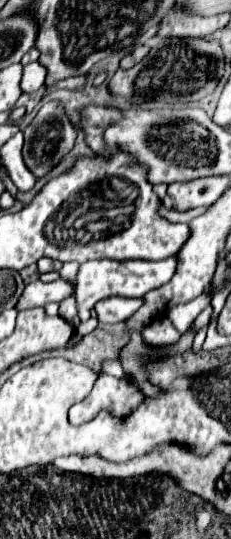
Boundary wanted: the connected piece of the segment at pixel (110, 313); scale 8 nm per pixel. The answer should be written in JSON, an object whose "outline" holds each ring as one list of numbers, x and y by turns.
{"outline":[[108,297,96,303,96,313,100,323,122,323,128,319,138,307,142,305,142,299,124,299,124,297]]}

